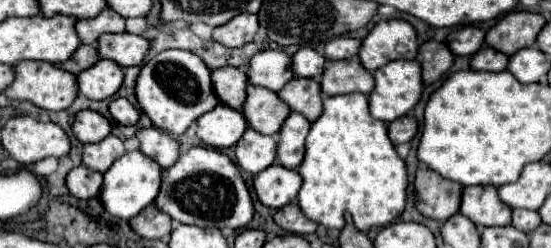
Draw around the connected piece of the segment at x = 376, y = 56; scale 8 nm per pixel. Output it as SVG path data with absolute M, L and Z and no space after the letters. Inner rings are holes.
M382 20L362 40L358 56L362 66L374 72L396 58L412 60L416 52L416 30L406 20Z

